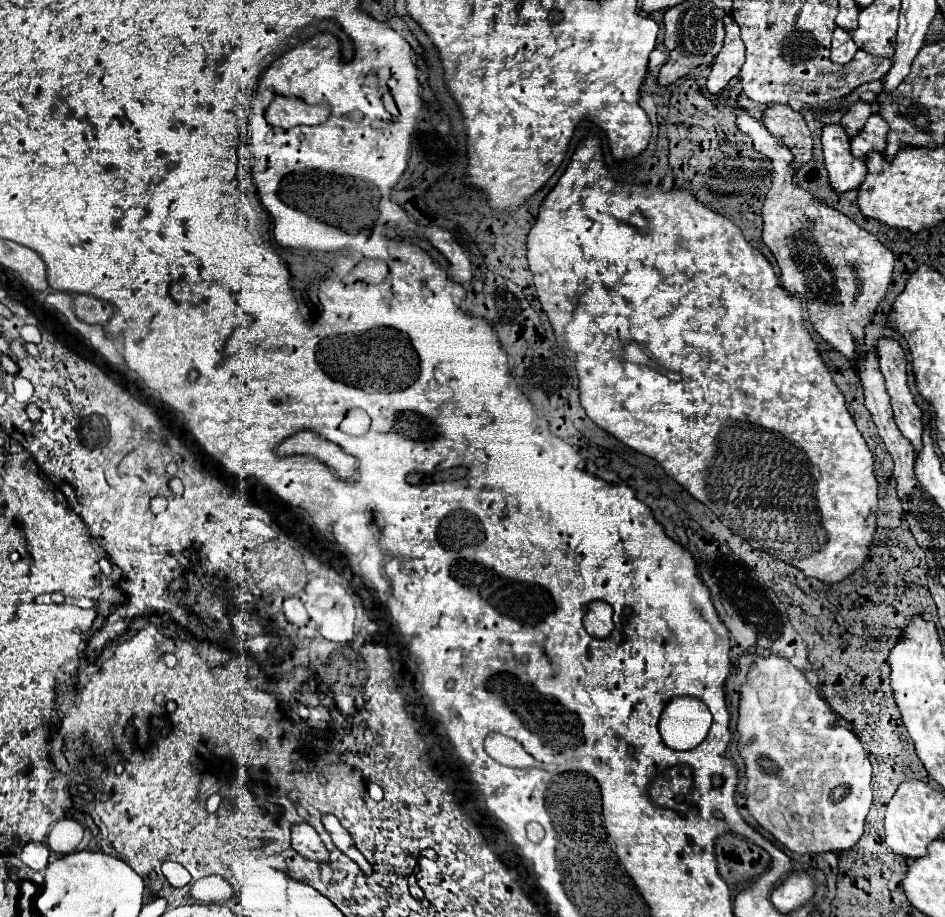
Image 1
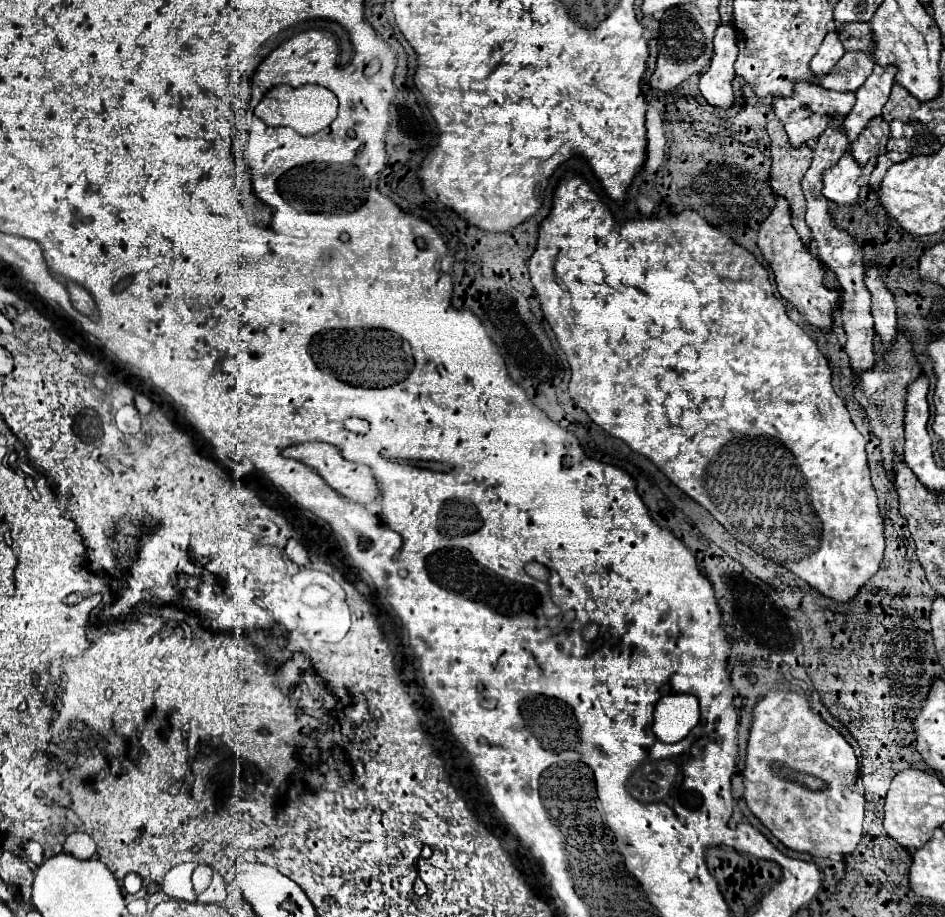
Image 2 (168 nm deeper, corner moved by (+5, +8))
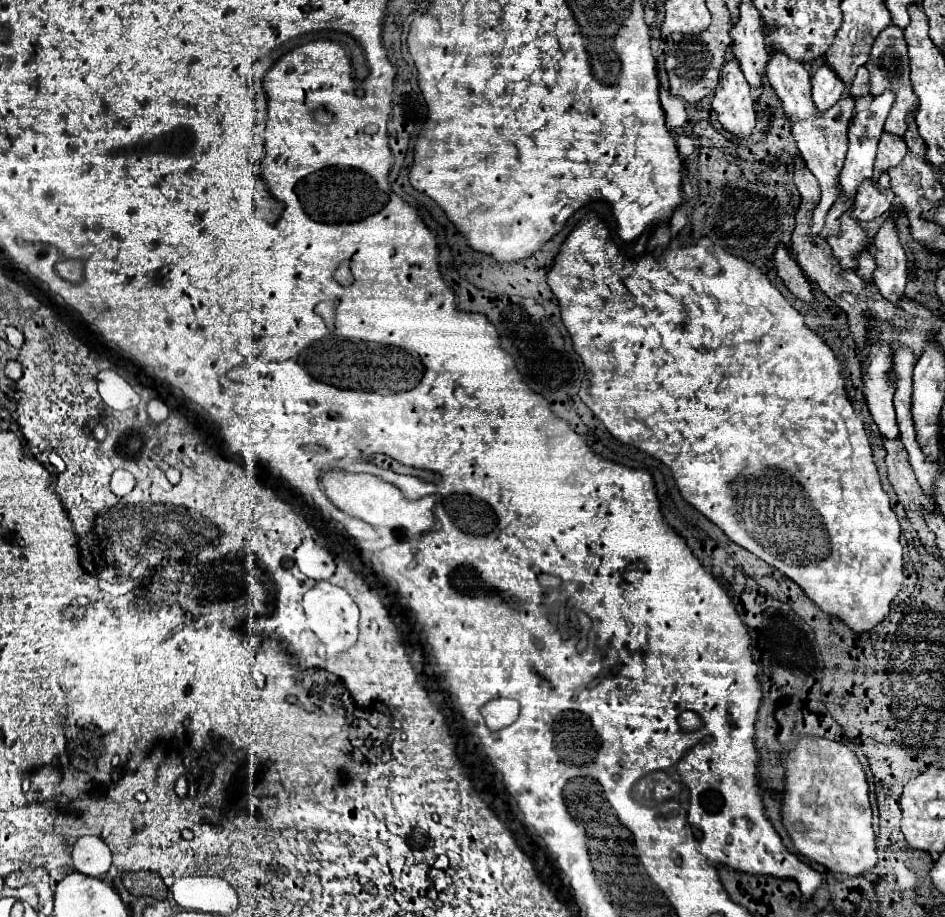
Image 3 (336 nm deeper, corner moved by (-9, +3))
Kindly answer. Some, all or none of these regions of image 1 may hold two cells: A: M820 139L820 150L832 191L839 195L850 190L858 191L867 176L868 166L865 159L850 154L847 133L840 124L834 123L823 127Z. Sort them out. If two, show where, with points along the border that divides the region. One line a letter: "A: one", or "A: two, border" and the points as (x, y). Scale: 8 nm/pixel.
A: one

